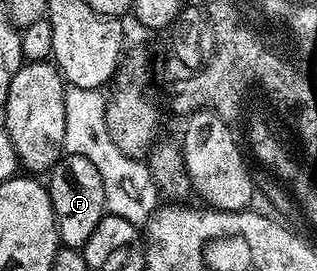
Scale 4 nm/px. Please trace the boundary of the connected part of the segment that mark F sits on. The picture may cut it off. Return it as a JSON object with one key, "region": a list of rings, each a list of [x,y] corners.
{"region":[[[65,153],[49,170],[47,188],[57,220],[58,242],[66,249],[84,250],[87,239],[91,239],[91,231],[95,231],[107,215],[103,179],[99,179],[99,171],[95,171],[94,165],[83,159],[83,155]]]}

